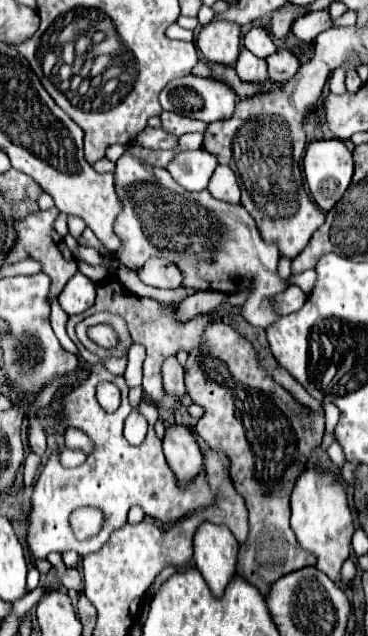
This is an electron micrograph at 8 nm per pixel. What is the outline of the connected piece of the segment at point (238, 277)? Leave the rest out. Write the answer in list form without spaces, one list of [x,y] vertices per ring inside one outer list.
[[[128,151],[116,161],[114,177],[118,197],[124,205],[114,223],[114,231],[124,243],[124,251],[118,251],[120,263],[128,269],[142,269],[152,257],[170,259],[182,271],[184,289],[220,291],[228,295],[248,291],[248,299],[240,307],[242,317],[262,329],[278,321],[276,295],[286,291],[290,283],[278,275],[278,245],[266,243],[260,237],[246,207],[218,201],[208,189],[188,193],[166,169],[150,167],[128,155]]]

